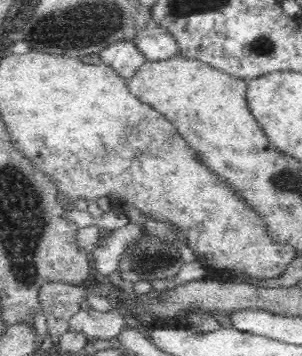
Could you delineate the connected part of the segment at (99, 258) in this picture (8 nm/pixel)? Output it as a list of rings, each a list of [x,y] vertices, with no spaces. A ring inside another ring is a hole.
[[[129,225],[118,231],[113,231],[111,237],[105,241],[100,238],[97,249],[92,253],[94,270],[103,276],[109,278],[111,274],[120,269],[120,258],[124,250],[131,244],[138,242],[144,229],[140,225],[130,227]]]

